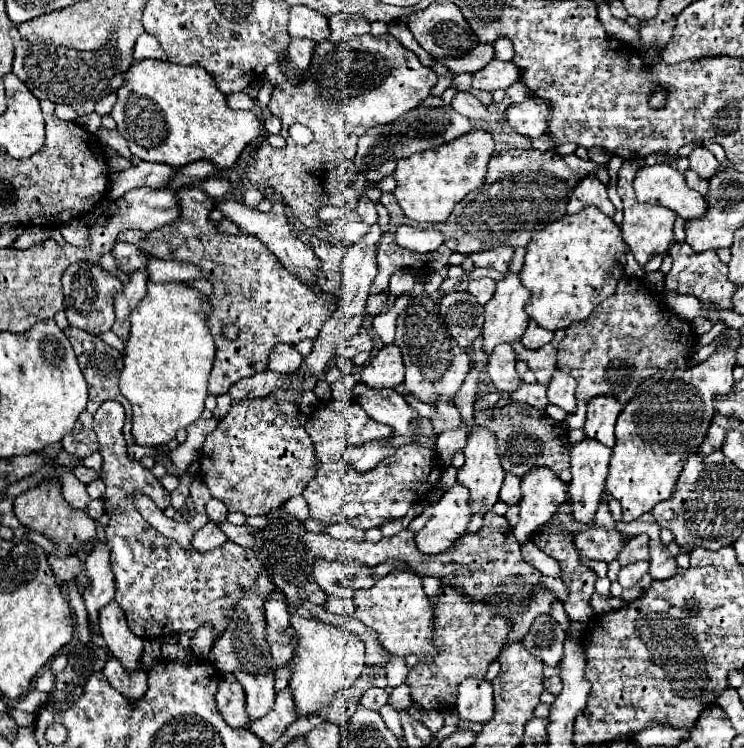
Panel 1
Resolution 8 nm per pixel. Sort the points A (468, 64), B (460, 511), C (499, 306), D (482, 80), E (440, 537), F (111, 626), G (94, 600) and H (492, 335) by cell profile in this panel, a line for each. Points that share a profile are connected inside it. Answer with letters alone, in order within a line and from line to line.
A
B E
C H
D
F
G

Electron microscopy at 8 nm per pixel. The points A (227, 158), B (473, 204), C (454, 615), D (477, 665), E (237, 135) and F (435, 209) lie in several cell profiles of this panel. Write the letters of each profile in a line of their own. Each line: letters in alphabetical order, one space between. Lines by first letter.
A E
B
C D
F

